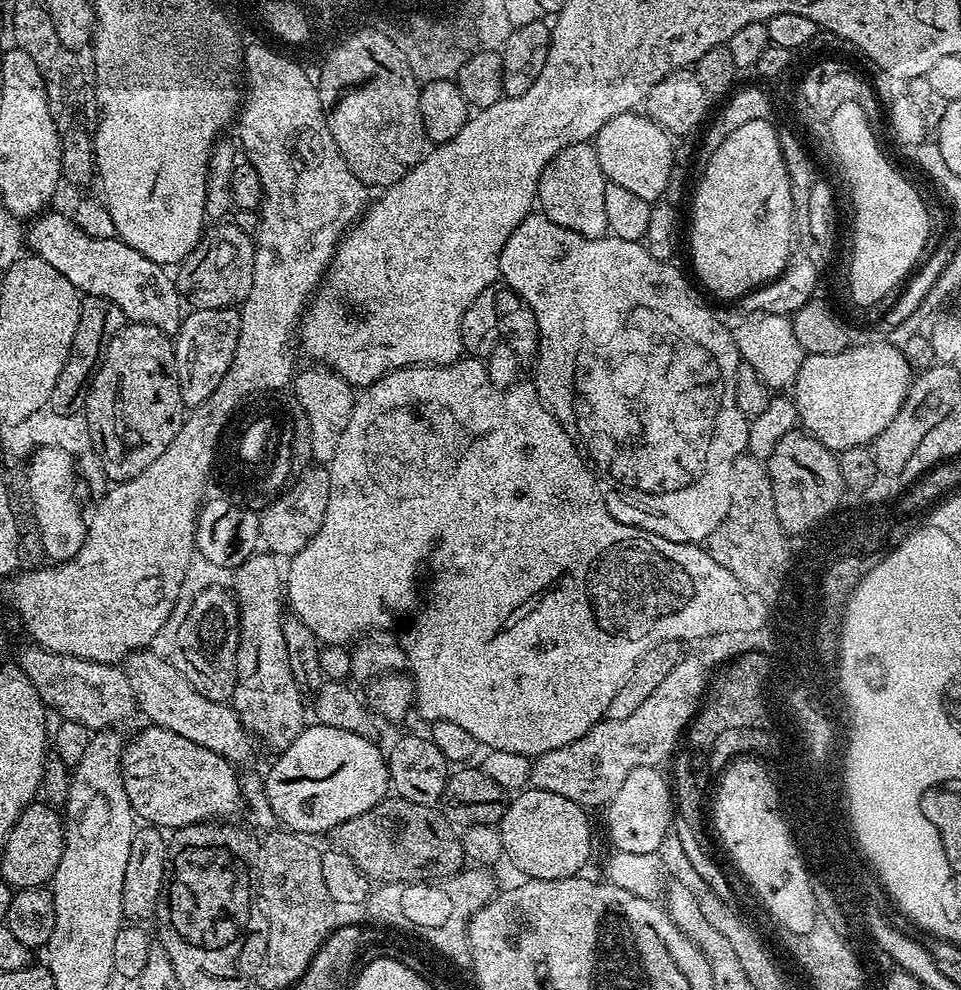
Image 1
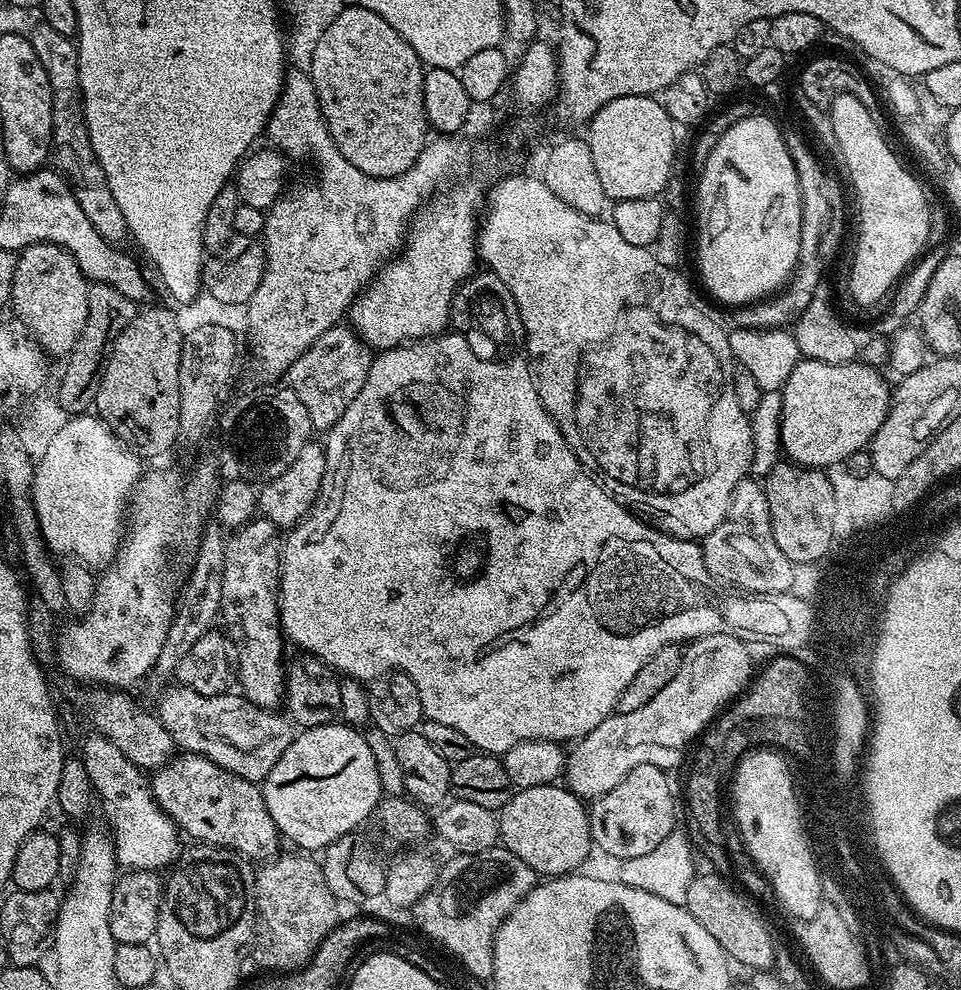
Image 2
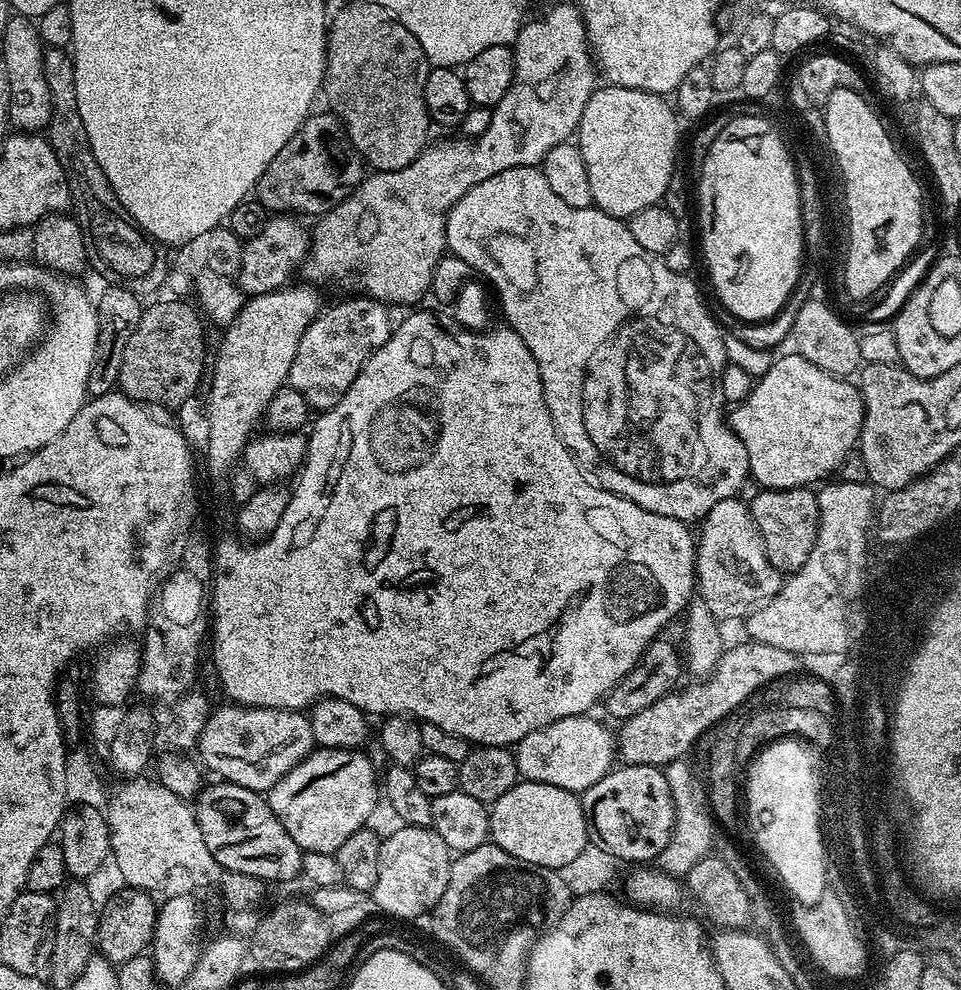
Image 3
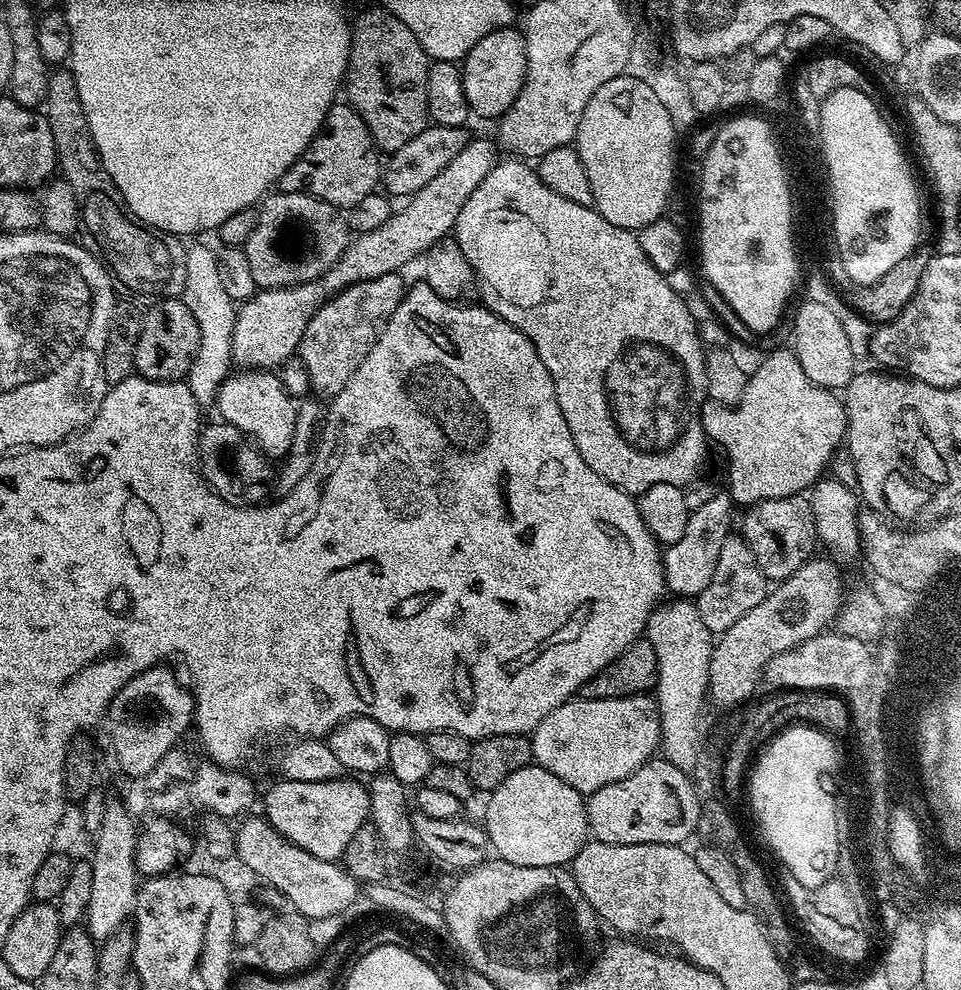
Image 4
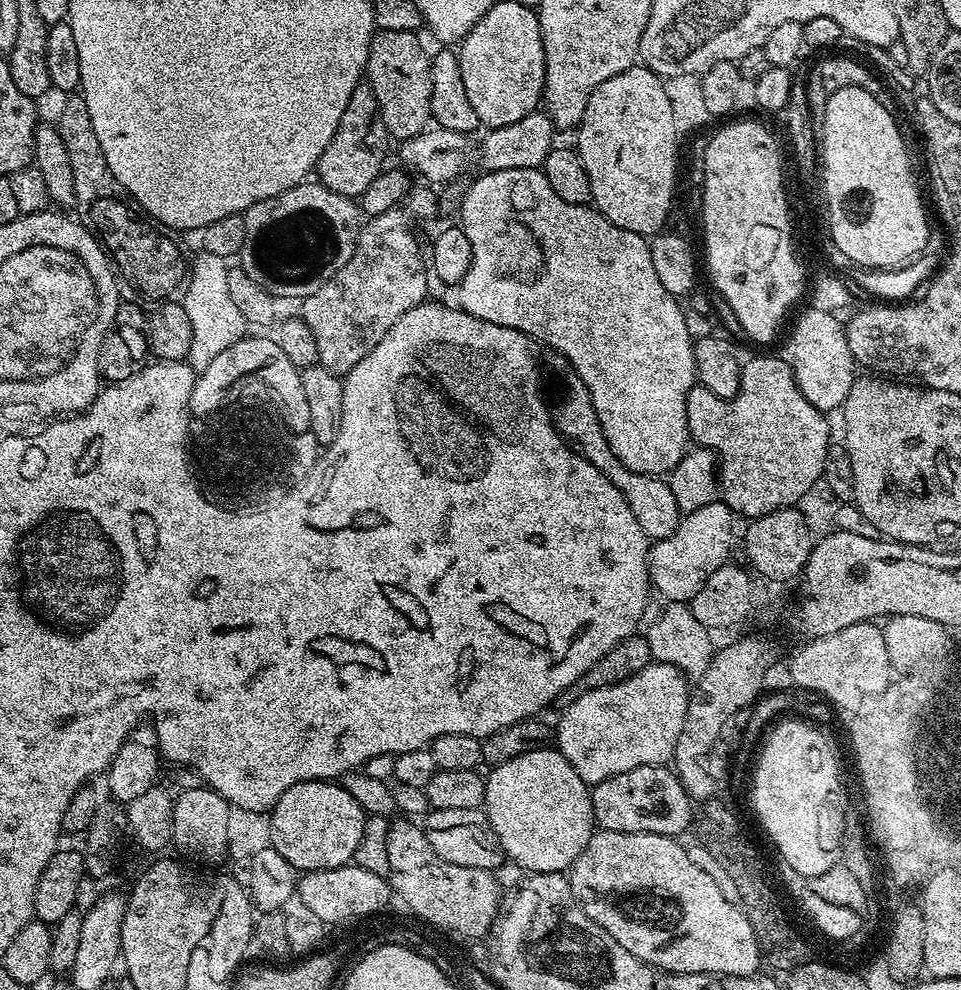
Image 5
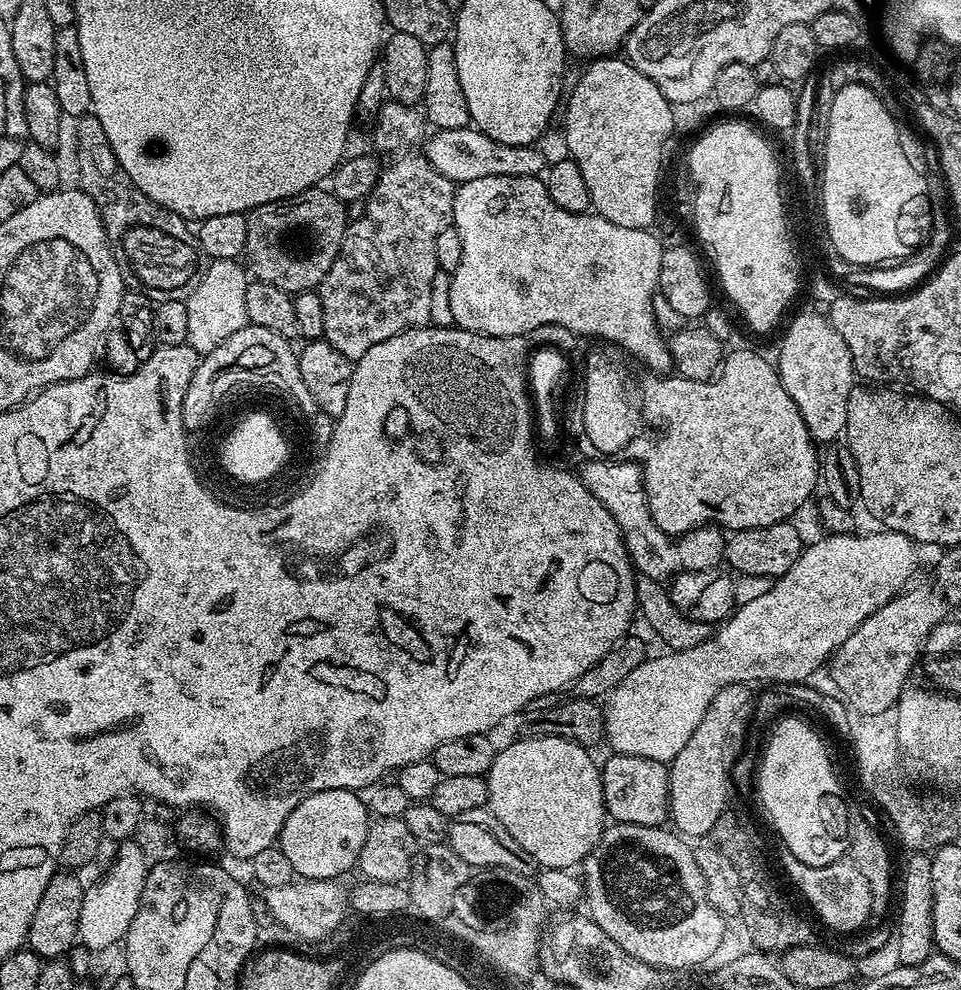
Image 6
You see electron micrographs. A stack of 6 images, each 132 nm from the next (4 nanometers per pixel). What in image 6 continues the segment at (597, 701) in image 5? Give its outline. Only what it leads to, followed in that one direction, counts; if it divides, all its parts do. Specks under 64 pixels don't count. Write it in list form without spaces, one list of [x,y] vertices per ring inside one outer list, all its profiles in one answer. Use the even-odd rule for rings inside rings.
[[[887,530],[876,531],[880,532],[868,532],[865,536],[856,536],[857,534],[824,534],[820,540],[811,541],[801,551],[798,562],[794,562],[794,566],[790,566],[790,570],[786,570],[786,574],[775,577],[773,584],[776,585],[773,588],[771,586],[765,587],[764,592],[758,594],[758,598],[754,598],[754,602],[739,605],[732,615],[715,629],[711,638],[703,640],[698,646],[694,646],[690,650],[682,650],[681,652],[668,650],[663,653],[665,656],[656,656],[653,660],[652,657],[645,658],[642,666],[638,666],[638,670],[634,670],[614,691],[608,693],[606,703],[603,705],[604,734],[606,744],[612,747],[611,751],[617,756],[650,758],[654,762],[671,765],[672,760],[682,751],[682,746],[686,746],[686,742],[690,742],[690,734],[694,734],[694,730],[698,730],[698,722],[702,722],[702,714],[706,714],[706,710],[710,710],[710,702],[714,702],[718,690],[722,690],[728,684],[752,686],[755,685],[755,680],[768,680],[764,682],[775,682],[780,686],[798,684],[807,681],[809,679],[807,676],[814,675],[823,664],[825,667],[829,663],[832,653],[842,646],[842,642],[846,642],[846,638],[850,638],[850,634],[854,634],[854,630],[858,630],[858,626],[862,626],[862,622],[866,622],[866,618],[870,618],[870,614],[882,610],[882,606],[886,606],[890,601],[895,600],[901,592],[905,591],[913,583],[913,581],[911,582],[912,575],[915,574],[916,567],[920,564],[919,550],[921,551],[921,549],[918,544],[906,534],[898,534]]]

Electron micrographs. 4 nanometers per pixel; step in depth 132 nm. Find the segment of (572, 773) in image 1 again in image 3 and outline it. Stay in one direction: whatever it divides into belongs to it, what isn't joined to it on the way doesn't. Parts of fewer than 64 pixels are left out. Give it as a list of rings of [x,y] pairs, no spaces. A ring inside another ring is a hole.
[[[747,643],[736,644],[733,648],[725,647],[716,668],[702,682],[692,682],[689,688],[677,687],[658,698],[654,706],[646,706],[642,714],[634,714],[634,718],[623,721],[619,725],[620,732],[618,728],[619,759],[625,764],[657,766],[679,761],[688,756],[686,754],[691,750],[692,743],[707,728],[715,729],[761,688],[797,671],[798,656],[795,652],[778,650],[778,646]]]

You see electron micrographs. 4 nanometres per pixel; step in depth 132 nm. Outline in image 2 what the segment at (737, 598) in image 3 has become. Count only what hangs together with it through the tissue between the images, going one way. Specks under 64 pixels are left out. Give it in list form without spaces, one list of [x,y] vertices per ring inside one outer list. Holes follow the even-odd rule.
[[[745,478],[738,482],[738,486],[734,486],[726,518],[708,535],[708,564],[720,576],[739,580],[748,587],[764,591],[782,589],[789,585],[791,572],[789,565],[785,563],[786,554],[782,554],[782,550],[778,550],[778,544],[772,541],[772,515],[770,502],[766,502],[764,485],[759,479],[752,479]]]

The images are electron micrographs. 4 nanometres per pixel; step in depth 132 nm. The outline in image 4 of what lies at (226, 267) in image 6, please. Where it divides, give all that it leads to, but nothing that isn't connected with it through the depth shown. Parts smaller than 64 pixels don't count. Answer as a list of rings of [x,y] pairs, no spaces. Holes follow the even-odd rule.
[[[204,244],[189,247],[184,253],[186,262],[186,282],[182,299],[185,306],[194,314],[194,322],[198,322],[198,354],[194,354],[194,362],[190,366],[186,383],[190,394],[201,406],[215,405],[216,396],[220,393],[220,386],[228,379],[233,371],[234,363],[231,354],[231,338],[234,335],[234,326],[237,305],[226,294],[218,275],[217,253],[208,249]]]

